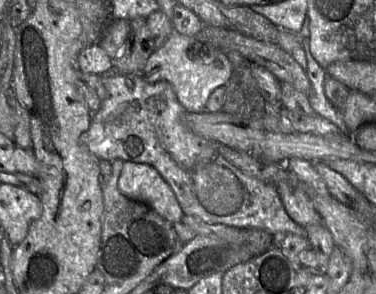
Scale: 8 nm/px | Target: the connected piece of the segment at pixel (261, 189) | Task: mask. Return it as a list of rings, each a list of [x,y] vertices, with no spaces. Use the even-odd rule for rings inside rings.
[[[119,74],[103,78],[107,97],[93,113],[88,130],[80,141],[100,160],[121,159],[152,166],[173,190],[184,214],[202,218],[209,223],[220,223],[239,228],[265,230],[275,236],[275,245],[282,234],[305,235],[306,230],[287,213],[276,186],[251,177],[228,162],[218,151],[218,143],[193,133],[182,122],[186,113],[167,81],[147,83],[139,74]]]

